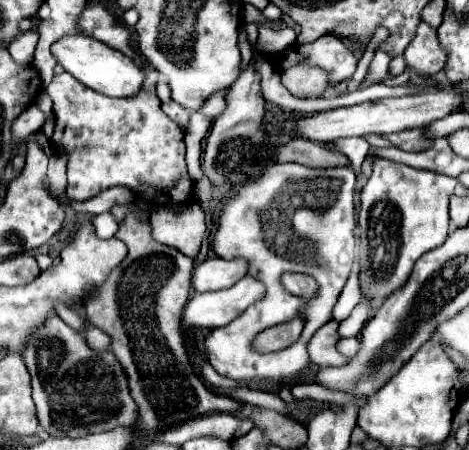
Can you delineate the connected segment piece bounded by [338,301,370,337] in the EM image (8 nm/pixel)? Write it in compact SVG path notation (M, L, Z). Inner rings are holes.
M362 301L362 303L352 311L352 315L338 325L338 335L340 335L340 337L358 337L360 331L362 331L362 327L364 327L364 323L366 323L366 319L368 319L368 313L370 313L370 309L368 309L368 305Z

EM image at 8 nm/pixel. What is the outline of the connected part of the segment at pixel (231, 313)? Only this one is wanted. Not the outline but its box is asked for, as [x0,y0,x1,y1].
[182,275,264,327]

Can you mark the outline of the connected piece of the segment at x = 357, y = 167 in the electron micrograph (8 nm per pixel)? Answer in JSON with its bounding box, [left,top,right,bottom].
[334,137,370,175]

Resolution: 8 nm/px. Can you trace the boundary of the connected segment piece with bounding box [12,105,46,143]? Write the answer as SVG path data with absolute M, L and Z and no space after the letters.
M30 105L28 109L24 109L24 113L14 121L12 125L12 135L14 135L14 141L22 141L26 139L30 133L38 131L40 125L44 123L46 115L36 107L36 105Z

